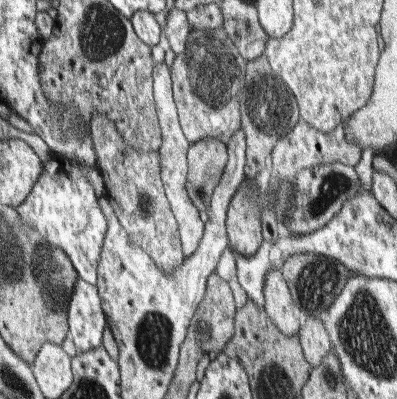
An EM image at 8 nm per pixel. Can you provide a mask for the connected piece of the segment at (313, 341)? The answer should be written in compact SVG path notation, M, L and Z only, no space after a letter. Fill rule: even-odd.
M304 314L298 337L306 362L311 367L320 366L324 356L332 351L331 341L320 317Z

